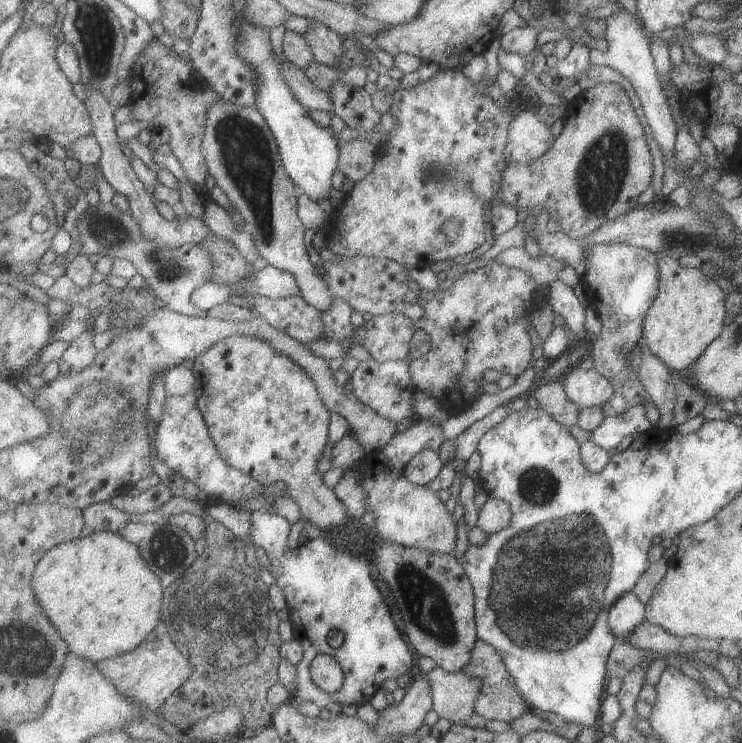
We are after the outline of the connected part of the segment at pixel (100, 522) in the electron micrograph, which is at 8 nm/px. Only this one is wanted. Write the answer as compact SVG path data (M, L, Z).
M104 501L93 504L85 509L85 517L87 525L95 532L117 532L120 533L120 528L126 524L130 524L133 518L127 511L118 510L111 501Z

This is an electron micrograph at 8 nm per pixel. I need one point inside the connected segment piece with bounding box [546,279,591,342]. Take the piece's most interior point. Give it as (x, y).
(564, 301)

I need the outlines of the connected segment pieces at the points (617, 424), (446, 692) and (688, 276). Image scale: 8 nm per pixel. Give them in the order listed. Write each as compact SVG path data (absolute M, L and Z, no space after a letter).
M644 401L619 414L616 417L605 417L596 430L592 430L590 441L604 450L616 448L626 436L638 438L643 432L653 429L644 412Z
M443 666L428 672L435 698L435 710L454 724L466 725L476 712L478 696L484 686L483 678L472 678L464 671L450 672Z
M657 254L658 266L660 268L660 284L658 296L654 298L654 302L648 308L643 322L643 341L644 344L656 354L669 369L673 371L684 370L690 368L706 350L706 347L716 340L722 330L724 330L724 322L726 319L726 292L708 276L702 274L699 268L686 268L678 263L675 258L670 258L668 254Z

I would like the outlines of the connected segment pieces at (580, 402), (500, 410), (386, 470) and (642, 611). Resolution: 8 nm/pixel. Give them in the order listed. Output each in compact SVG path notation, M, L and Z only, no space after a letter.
M574 365L565 372L565 376L560 377L564 394L568 400L572 400L579 408L600 407L604 402L608 402L614 396L614 388L609 380L606 380L596 369L584 370L584 368Z
M503 403L459 435L458 442L456 442L456 446L458 446L459 463L462 463L464 460L470 460L476 452L479 452L478 446L480 446L482 438L484 438L492 428L498 426L500 422L504 420L503 418L511 412L508 404Z
M422 421L414 423L408 430L396 434L394 440L388 442L386 448L380 450L372 450L366 454L364 462L359 465L362 469L362 479L360 486L366 493L366 512L374 510L376 518L378 518L377 532L378 536L394 543L404 544L412 548L420 548L420 550L428 550L428 552L442 552L442 554L454 554L456 546L458 546L458 522L454 519L453 512L448 510L445 500L434 492L430 486L417 485L407 476L407 464L420 452L425 449L436 449L440 451L444 442L446 442L446 434L444 428L440 424Z
M625 592L608 614L608 626L618 643L628 643L628 634L646 621L646 605L633 593Z

